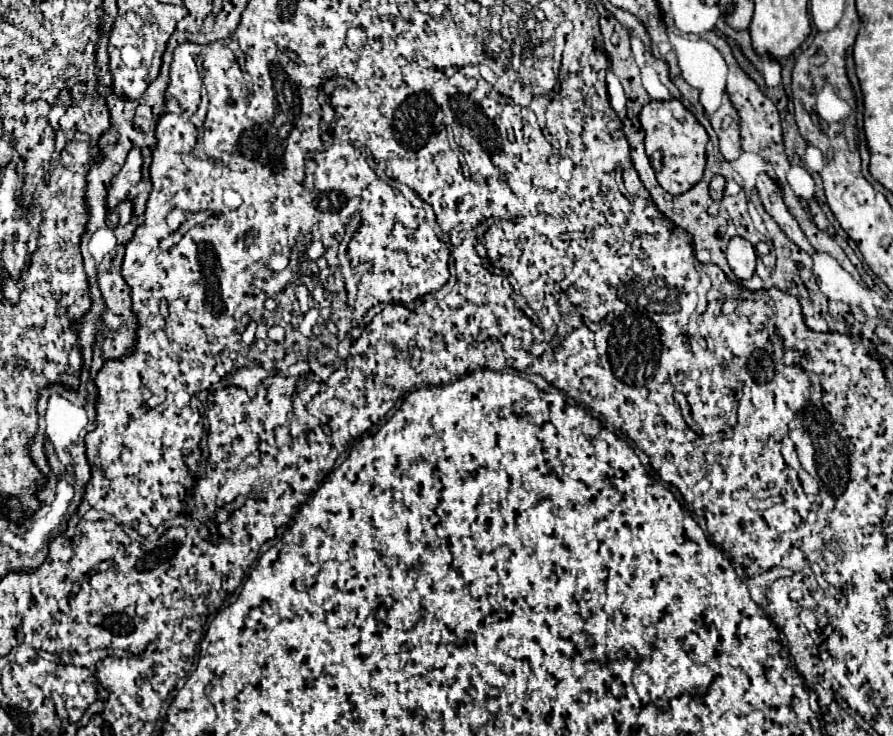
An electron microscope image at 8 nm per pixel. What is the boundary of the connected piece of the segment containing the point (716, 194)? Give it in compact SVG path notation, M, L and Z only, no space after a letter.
M714 175L712 177L712 181L710 181L710 197L712 199L722 199L722 191L724 191L724 185L726 185L726 181L724 181L724 177L722 175Z

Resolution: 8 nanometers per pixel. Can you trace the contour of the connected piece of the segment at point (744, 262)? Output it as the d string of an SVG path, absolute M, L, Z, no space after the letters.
M734 237L728 245L728 251L726 251L726 257L728 257L728 263L730 263L730 269L734 271L734 275L742 281L748 281L752 279L754 271L756 271L756 249L742 237Z

